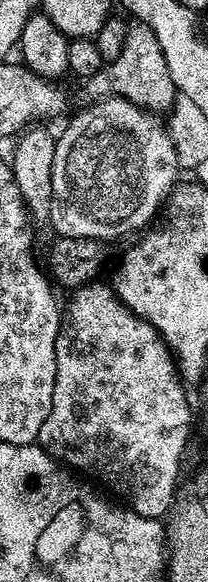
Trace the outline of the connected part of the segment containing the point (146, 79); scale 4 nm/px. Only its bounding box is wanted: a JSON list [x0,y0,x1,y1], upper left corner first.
[83,24,177,112]

